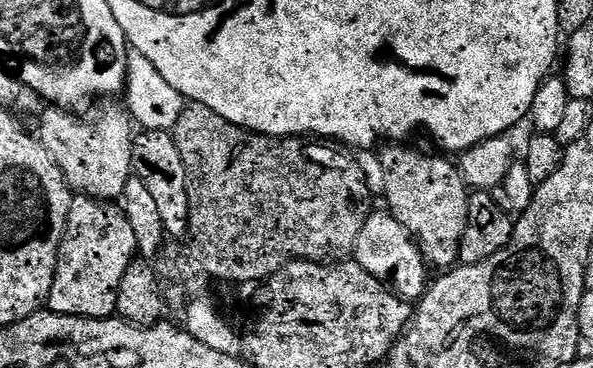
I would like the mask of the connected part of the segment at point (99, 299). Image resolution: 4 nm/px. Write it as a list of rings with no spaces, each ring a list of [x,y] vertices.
[[[75,194],[70,201],[68,221],[58,250],[58,264],[48,300],[49,310],[85,319],[111,318],[118,309],[116,297],[120,289],[120,277],[124,277],[124,269],[128,269],[137,255],[136,233],[132,233],[132,225],[128,225],[128,217],[117,202]]]

